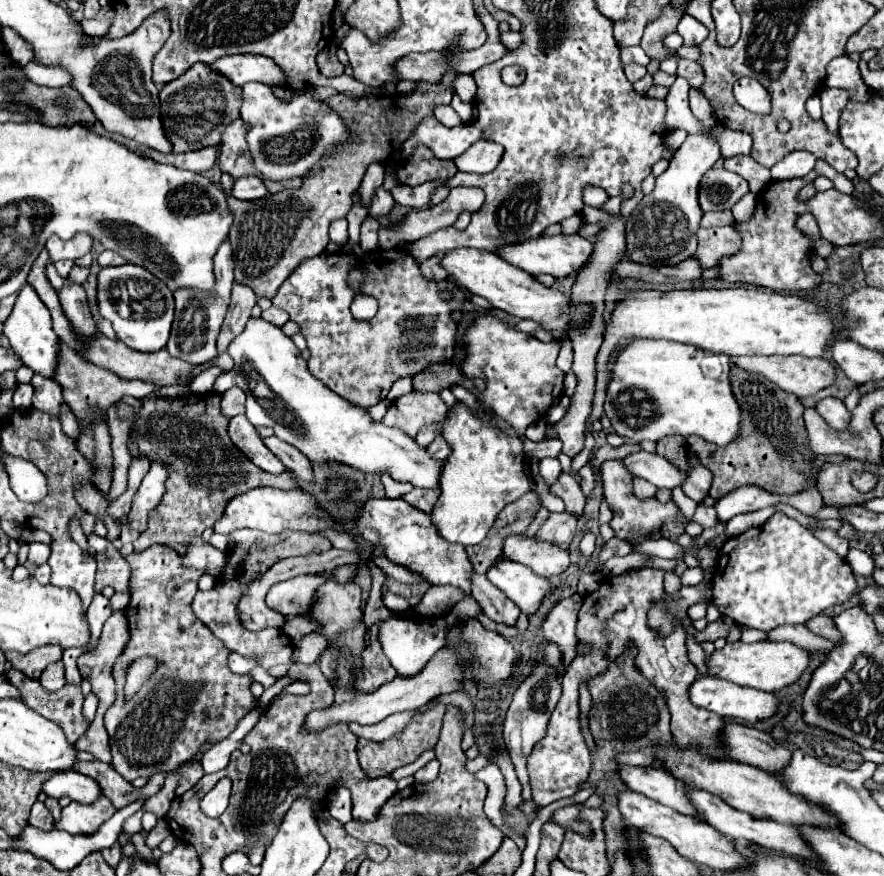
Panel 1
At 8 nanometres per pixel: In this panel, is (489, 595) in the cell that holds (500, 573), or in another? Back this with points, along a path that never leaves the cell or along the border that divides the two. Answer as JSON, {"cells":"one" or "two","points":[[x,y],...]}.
{"cells":"two","points":[[486,575],[486,578],[493,585],[500,588],[508,598],[511,598],[521,608],[521,613]]}

